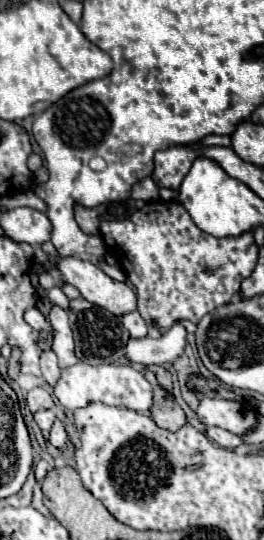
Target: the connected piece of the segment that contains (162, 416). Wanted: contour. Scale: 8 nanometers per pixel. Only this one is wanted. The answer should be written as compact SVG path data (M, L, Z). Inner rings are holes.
M149 370L143 371L145 378L151 383L153 404L150 408L150 418L164 430L176 432L186 424L186 416L182 408L172 399L167 398L165 391L160 387L155 374Z

